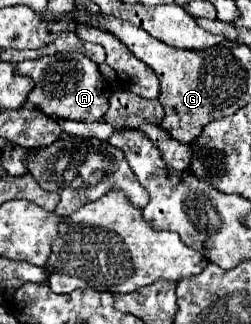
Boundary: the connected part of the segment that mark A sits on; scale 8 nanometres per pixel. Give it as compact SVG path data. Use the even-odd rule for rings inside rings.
M60 52L56 56L42 56L36 60L24 60L18 64L18 72L34 80L34 90L28 94L28 102L44 114L56 114L60 120L96 122L108 112L108 98L112 94L110 82L100 74L94 64L82 52Z

